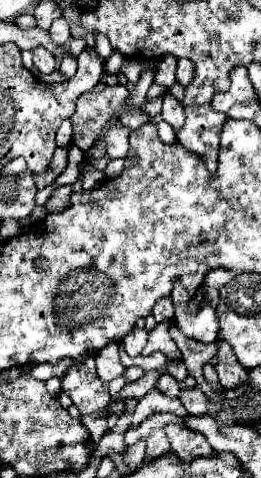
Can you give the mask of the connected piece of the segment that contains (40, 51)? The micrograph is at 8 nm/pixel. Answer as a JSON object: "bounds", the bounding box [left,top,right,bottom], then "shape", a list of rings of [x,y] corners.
{"bounds":[33,46,55,74],"shape":[[[41,46],[33,50],[33,62],[35,62],[35,66],[39,68],[41,74],[49,74],[49,72],[55,70],[55,58],[53,58],[53,54],[49,50],[41,48]]]}

